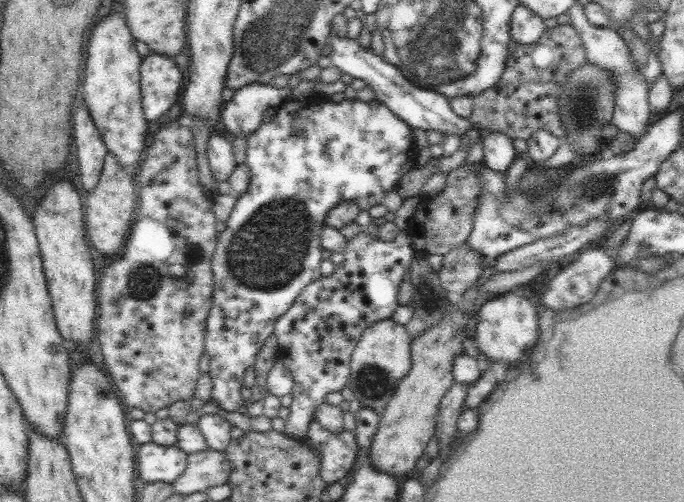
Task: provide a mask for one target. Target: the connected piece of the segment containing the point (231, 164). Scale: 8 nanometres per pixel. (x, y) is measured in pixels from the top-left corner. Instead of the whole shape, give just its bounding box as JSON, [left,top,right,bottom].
[207,133,237,183]

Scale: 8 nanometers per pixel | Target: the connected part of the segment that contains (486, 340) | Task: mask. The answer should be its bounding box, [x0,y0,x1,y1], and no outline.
[474,292,538,368]

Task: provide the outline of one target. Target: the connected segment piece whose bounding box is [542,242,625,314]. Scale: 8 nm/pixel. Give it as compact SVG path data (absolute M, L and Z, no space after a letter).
M625 244L614 248L612 252L606 252L603 247L589 245L587 248L582 248L580 253L563 262L552 272L550 284L546 284L546 292L542 296L542 302L546 304L546 308L552 308L552 311L570 312L578 306L590 302L599 290L600 283L608 276L613 274L617 267L617 257L625 248Z

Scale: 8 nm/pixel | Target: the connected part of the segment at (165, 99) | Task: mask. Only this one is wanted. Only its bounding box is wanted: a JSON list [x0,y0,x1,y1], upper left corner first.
[139,54,186,120]

